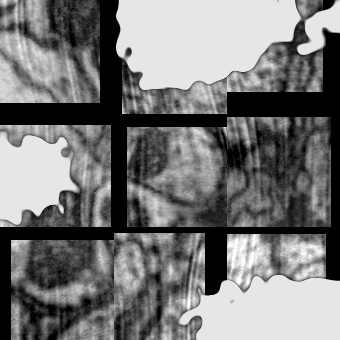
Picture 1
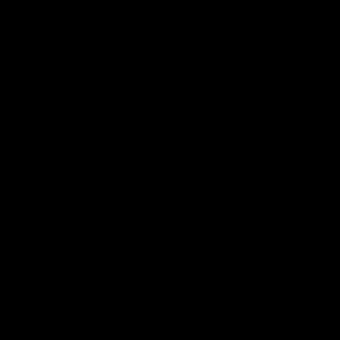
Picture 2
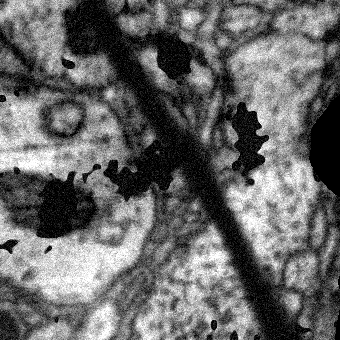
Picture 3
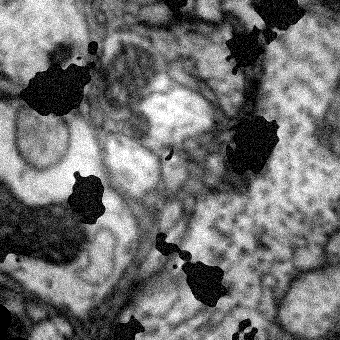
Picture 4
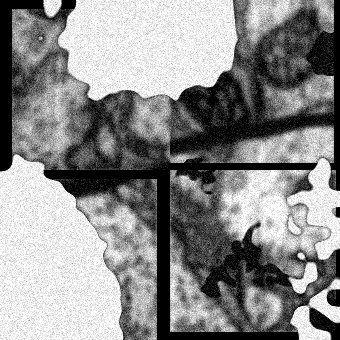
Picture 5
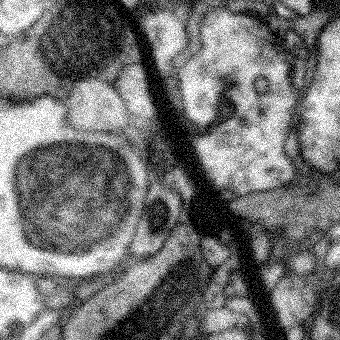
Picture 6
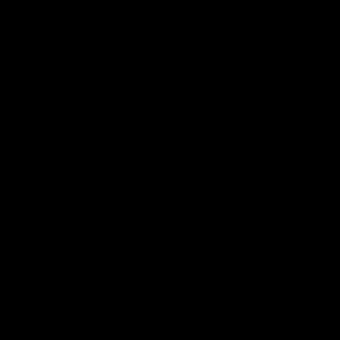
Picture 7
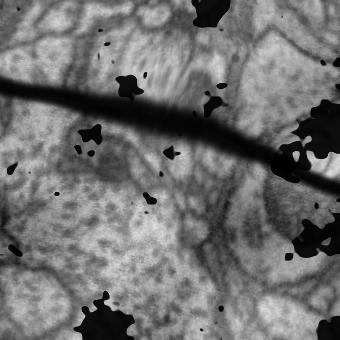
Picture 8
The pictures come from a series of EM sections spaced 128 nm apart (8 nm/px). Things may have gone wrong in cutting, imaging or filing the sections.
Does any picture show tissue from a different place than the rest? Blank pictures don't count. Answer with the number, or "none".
none

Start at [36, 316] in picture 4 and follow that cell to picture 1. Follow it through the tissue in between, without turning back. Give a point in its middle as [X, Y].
[49, 324]

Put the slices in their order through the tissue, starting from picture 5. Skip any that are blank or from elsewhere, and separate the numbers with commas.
5, 3, 4, 8, 1, 6

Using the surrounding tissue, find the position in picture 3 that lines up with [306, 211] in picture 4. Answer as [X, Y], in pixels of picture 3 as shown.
[276, 237]

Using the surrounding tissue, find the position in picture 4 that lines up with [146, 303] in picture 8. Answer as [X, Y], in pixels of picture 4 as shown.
[205, 319]

